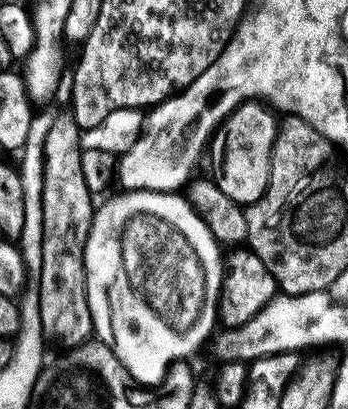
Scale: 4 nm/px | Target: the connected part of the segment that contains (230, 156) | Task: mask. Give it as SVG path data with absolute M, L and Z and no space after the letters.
M258 100L243 102L226 120L222 136L213 139L210 146L213 163L222 166L222 150L226 150L226 182L270 182L271 152L280 125L271 111L271 107Z

